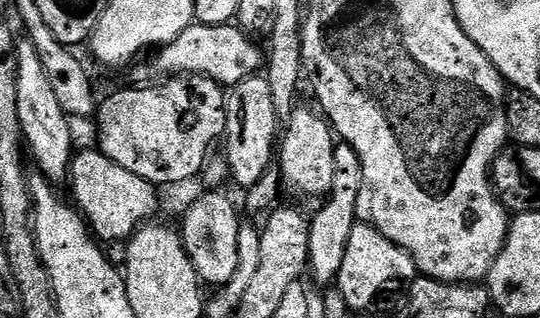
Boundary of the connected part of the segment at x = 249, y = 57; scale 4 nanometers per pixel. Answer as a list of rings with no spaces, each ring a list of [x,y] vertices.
[[[193,24],[157,51],[158,66],[166,76],[203,74],[205,78],[216,80],[223,88],[233,88],[237,82],[255,77],[264,66],[263,47],[261,50],[256,43],[249,42],[246,38],[249,38],[247,31],[234,24]]]

